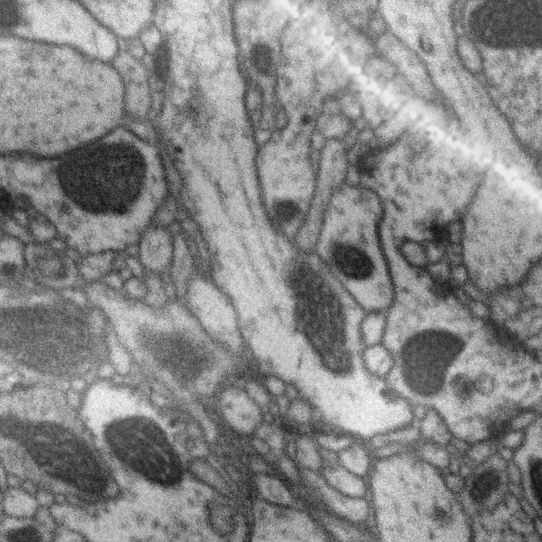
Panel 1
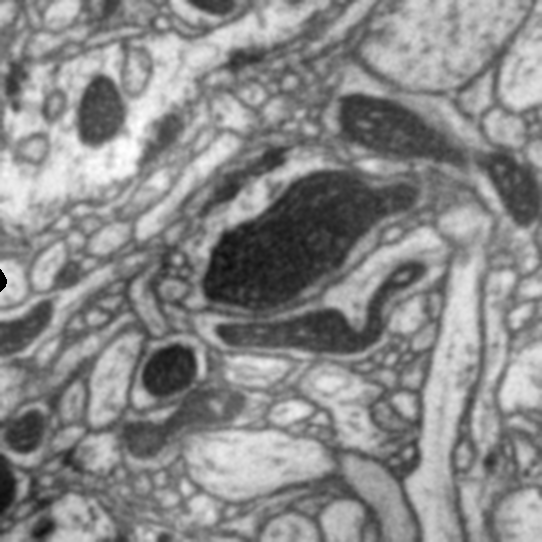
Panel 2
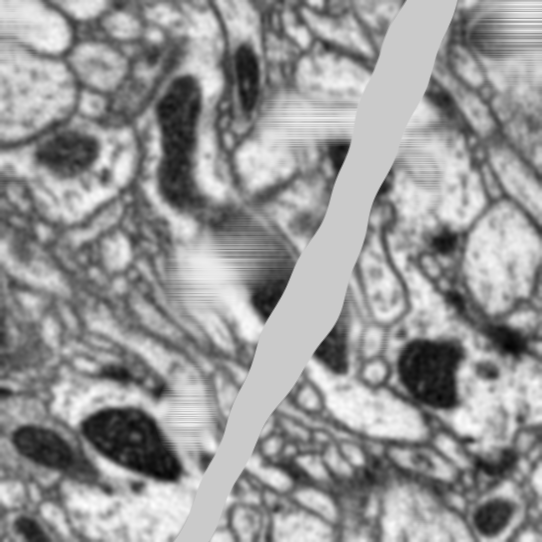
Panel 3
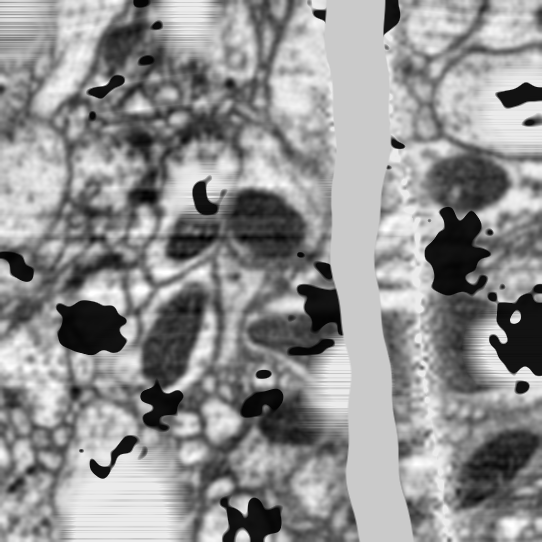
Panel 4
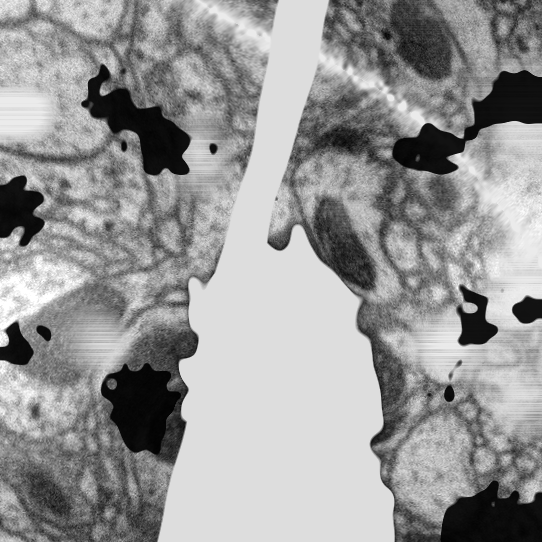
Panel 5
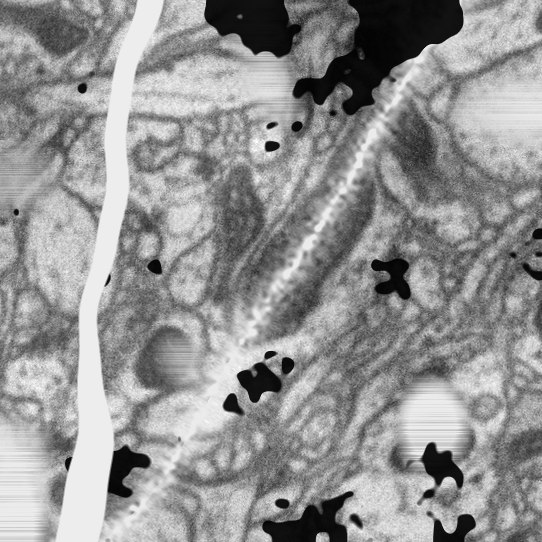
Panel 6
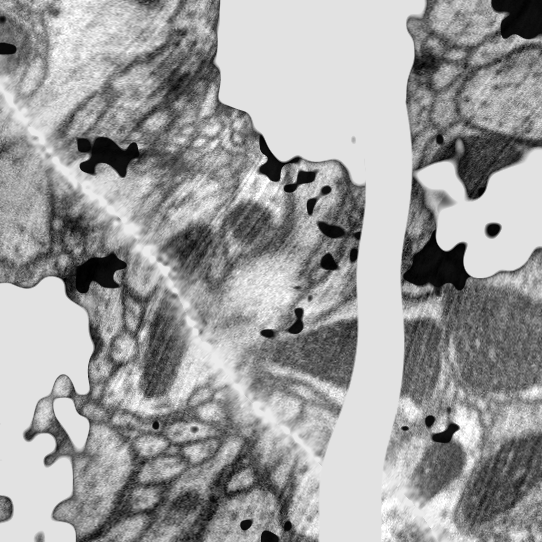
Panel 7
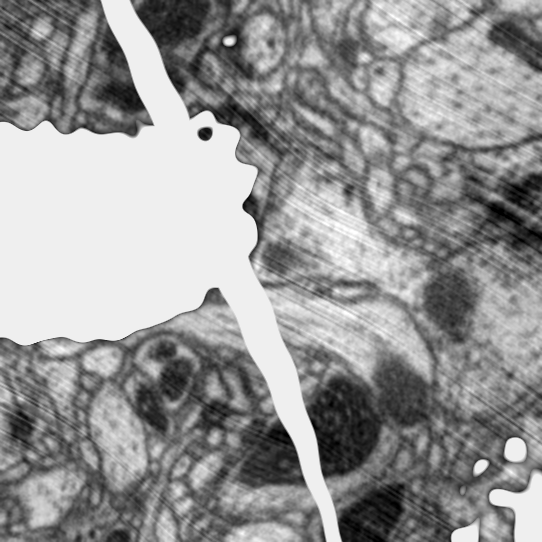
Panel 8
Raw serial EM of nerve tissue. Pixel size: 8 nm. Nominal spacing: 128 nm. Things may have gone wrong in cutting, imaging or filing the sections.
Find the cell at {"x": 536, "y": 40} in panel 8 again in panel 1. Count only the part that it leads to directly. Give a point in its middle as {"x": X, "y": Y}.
{"x": 10, "y": 95}

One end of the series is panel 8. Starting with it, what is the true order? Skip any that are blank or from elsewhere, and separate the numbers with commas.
8, 5, 4, 7, 1, 3, 6, 2

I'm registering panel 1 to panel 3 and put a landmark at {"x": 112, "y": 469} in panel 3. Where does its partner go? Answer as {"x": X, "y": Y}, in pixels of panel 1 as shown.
{"x": 118, "y": 472}

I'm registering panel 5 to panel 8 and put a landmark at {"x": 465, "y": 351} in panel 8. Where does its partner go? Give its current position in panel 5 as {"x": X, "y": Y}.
{"x": 60, "y": 375}

